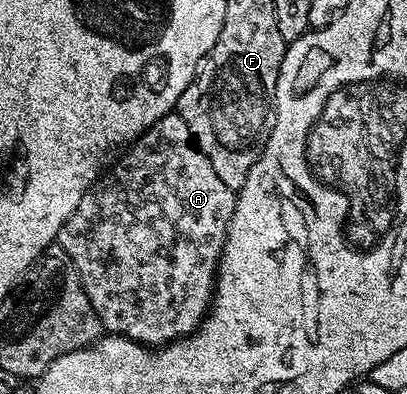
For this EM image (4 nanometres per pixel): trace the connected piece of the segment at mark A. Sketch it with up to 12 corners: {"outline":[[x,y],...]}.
{"outline":[[177,112],[59,229],[104,331],[199,329],[236,191]]}

